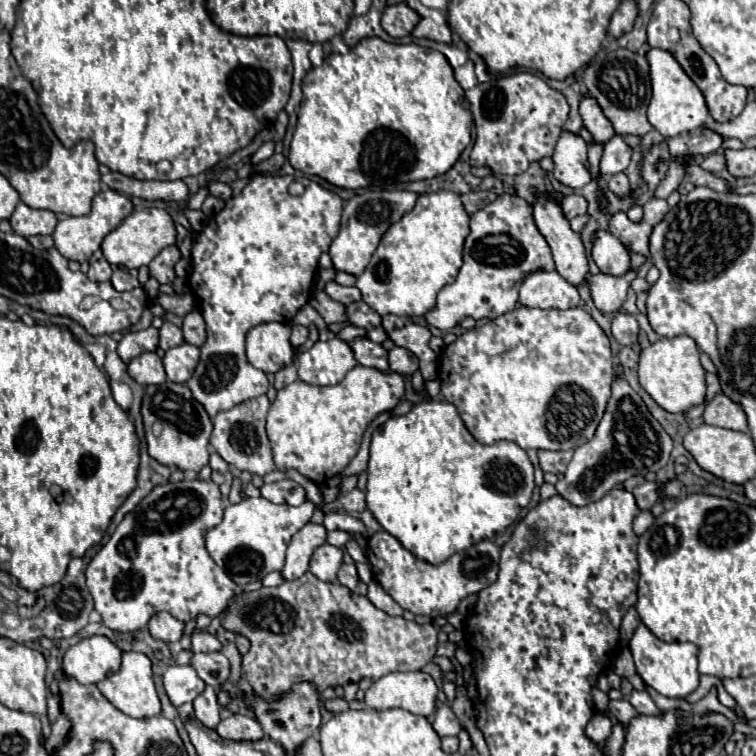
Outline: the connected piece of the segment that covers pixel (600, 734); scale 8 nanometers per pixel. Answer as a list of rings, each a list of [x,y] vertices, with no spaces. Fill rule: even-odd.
[[[594,714],[592,720],[590,720],[588,726],[586,726],[586,736],[588,736],[594,744],[600,744],[600,742],[604,742],[604,740],[608,738],[610,728],[612,728],[612,722],[610,722],[606,716]]]

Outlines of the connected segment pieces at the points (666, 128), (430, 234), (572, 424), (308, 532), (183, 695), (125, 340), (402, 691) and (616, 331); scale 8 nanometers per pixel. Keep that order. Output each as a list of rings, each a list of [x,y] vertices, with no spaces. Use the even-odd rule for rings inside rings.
[[[652,48],[648,54],[650,64],[650,80],[652,80],[652,100],[648,104],[648,122],[664,136],[672,138],[682,132],[690,132],[700,128],[708,116],[708,108],[700,88],[684,74],[684,68],[676,62],[674,54],[668,50]]]
[[[450,190],[420,194],[416,200],[416,206],[384,232],[382,242],[372,254],[370,264],[366,266],[364,274],[358,276],[356,288],[362,292],[362,300],[378,314],[398,314],[398,316],[410,316],[410,318],[424,316],[430,308],[434,308],[438,290],[456,280],[458,268],[462,266],[464,238],[470,232],[468,224],[470,224],[470,216],[464,210],[460,194]]]
[[[518,306],[480,328],[472,328],[440,356],[442,396],[460,412],[470,434],[480,444],[510,440],[528,450],[574,450],[592,440],[604,416],[610,386],[614,382],[614,362],[610,340],[596,320],[582,308],[528,308]]]
[[[306,524],[304,528],[300,528],[294,536],[292,542],[288,544],[288,552],[286,552],[286,564],[280,570],[284,580],[296,580],[298,576],[302,576],[308,570],[308,562],[312,552],[326,542],[326,528],[318,526],[318,524]]]
[[[168,666],[164,672],[164,690],[170,702],[178,708],[186,702],[192,702],[202,690],[204,682],[198,678],[192,666]]]
[[[154,326],[146,328],[146,330],[136,330],[136,332],[128,332],[122,336],[122,340],[118,342],[118,356],[124,362],[130,362],[132,358],[136,358],[142,352],[154,352],[158,346],[158,330]]]
[[[392,672],[376,680],[366,690],[366,706],[372,710],[402,708],[412,714],[430,716],[434,712],[438,686],[424,672]]]
[[[618,312],[612,320],[612,334],[622,346],[632,344],[638,338],[638,330],[640,330],[640,326],[632,314]]]

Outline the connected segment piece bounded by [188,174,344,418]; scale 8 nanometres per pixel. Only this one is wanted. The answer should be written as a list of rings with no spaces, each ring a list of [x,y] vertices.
[[[254,174],[238,196],[232,196],[226,206],[196,234],[192,248],[192,274],[190,286],[198,298],[206,322],[206,342],[200,346],[200,362],[188,380],[192,396],[206,408],[208,416],[214,418],[220,410],[258,398],[268,390],[268,378],[262,370],[254,368],[244,354],[244,338],[252,326],[264,322],[290,322],[294,314],[308,302],[314,274],[318,270],[318,258],[328,250],[330,242],[338,234],[342,198],[320,184],[298,178],[304,184],[300,196],[292,196],[288,186],[296,176],[264,176]]]

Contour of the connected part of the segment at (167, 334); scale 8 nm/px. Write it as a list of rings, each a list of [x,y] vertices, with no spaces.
[[[164,322],[162,324],[162,328],[160,328],[160,348],[162,350],[168,350],[168,348],[172,348],[172,346],[178,346],[178,344],[182,344],[184,342],[184,336],[182,336],[182,330],[176,326],[176,324],[172,324],[172,322]]]

